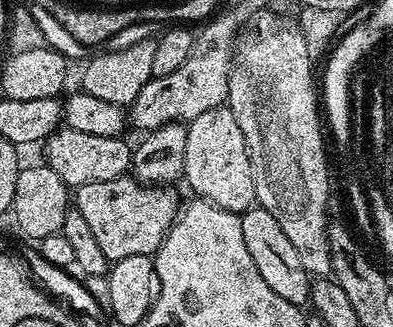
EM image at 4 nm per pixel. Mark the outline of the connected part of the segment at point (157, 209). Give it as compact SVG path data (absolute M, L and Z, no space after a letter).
M133 176L88 182L76 187L75 208L83 212L83 220L87 220L103 256L107 256L110 263L127 256L153 256L177 221L179 202L177 206L177 194L171 189L165 184L146 185Z

